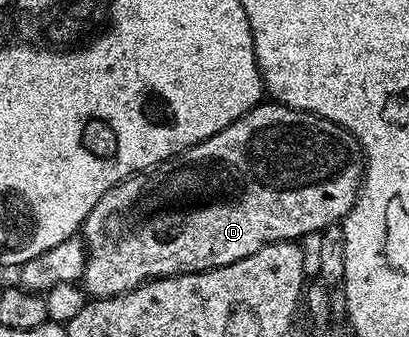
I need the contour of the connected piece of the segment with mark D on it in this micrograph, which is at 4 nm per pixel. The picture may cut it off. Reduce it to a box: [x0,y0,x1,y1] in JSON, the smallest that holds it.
[82,101,364,299]

